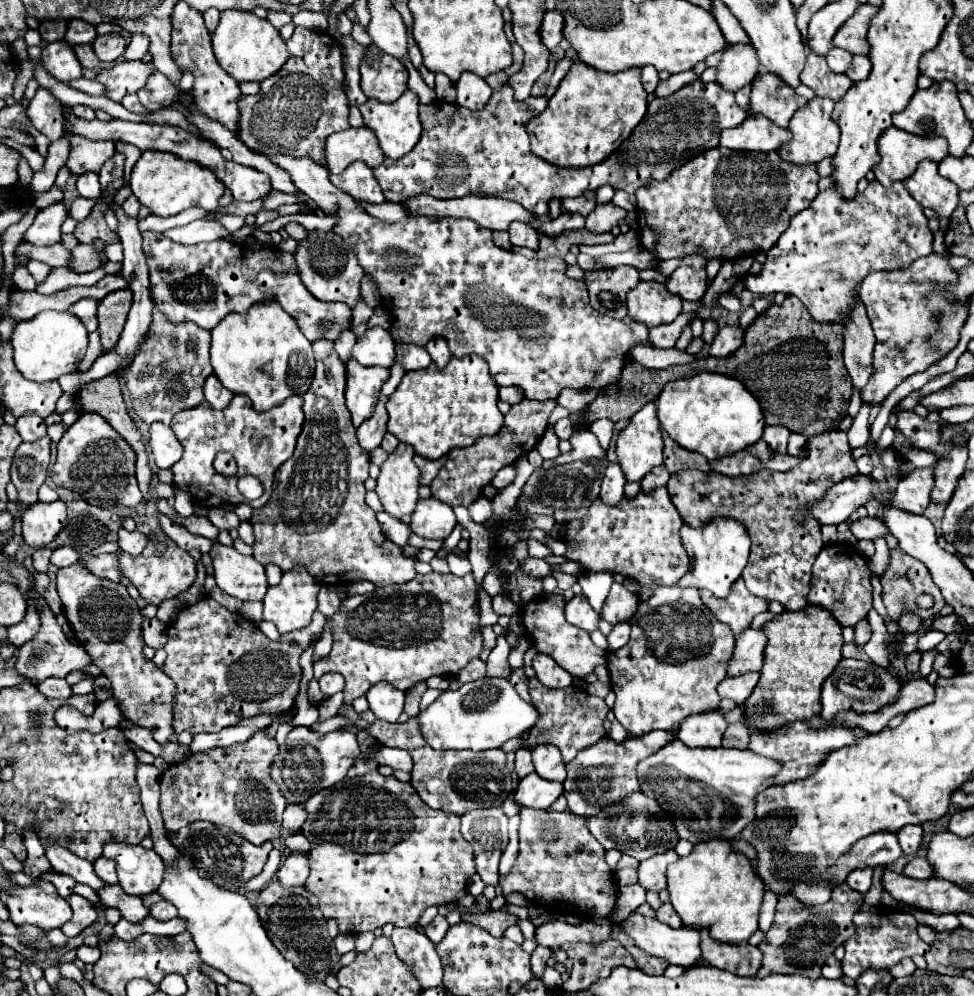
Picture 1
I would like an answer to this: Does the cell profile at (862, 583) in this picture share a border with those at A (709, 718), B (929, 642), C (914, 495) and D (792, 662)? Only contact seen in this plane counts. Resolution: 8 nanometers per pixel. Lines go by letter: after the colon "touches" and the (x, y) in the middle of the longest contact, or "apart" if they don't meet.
A: apart
B: apart
C: apart
D: touches (828, 612)

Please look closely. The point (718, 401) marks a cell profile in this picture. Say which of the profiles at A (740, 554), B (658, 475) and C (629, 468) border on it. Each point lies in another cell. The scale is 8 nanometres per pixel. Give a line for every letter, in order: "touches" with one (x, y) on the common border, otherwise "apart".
A: apart
B: apart
C: touches (657, 415)

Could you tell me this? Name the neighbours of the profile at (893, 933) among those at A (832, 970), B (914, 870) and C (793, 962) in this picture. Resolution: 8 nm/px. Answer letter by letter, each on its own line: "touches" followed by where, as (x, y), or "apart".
A: touches (841, 967)
B: apart
C: touches (851, 935)

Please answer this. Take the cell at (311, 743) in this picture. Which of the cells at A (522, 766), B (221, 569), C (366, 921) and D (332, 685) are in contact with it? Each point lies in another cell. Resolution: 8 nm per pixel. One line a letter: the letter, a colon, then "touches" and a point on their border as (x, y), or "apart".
A: apart
B: apart
C: touches (325, 789)
D: apart

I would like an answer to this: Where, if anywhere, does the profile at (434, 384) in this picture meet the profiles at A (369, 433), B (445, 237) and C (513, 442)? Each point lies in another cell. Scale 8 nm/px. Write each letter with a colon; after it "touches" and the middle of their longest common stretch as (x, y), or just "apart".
A: touches (387, 414)
B: touches (485, 361)
C: touches (479, 438)

